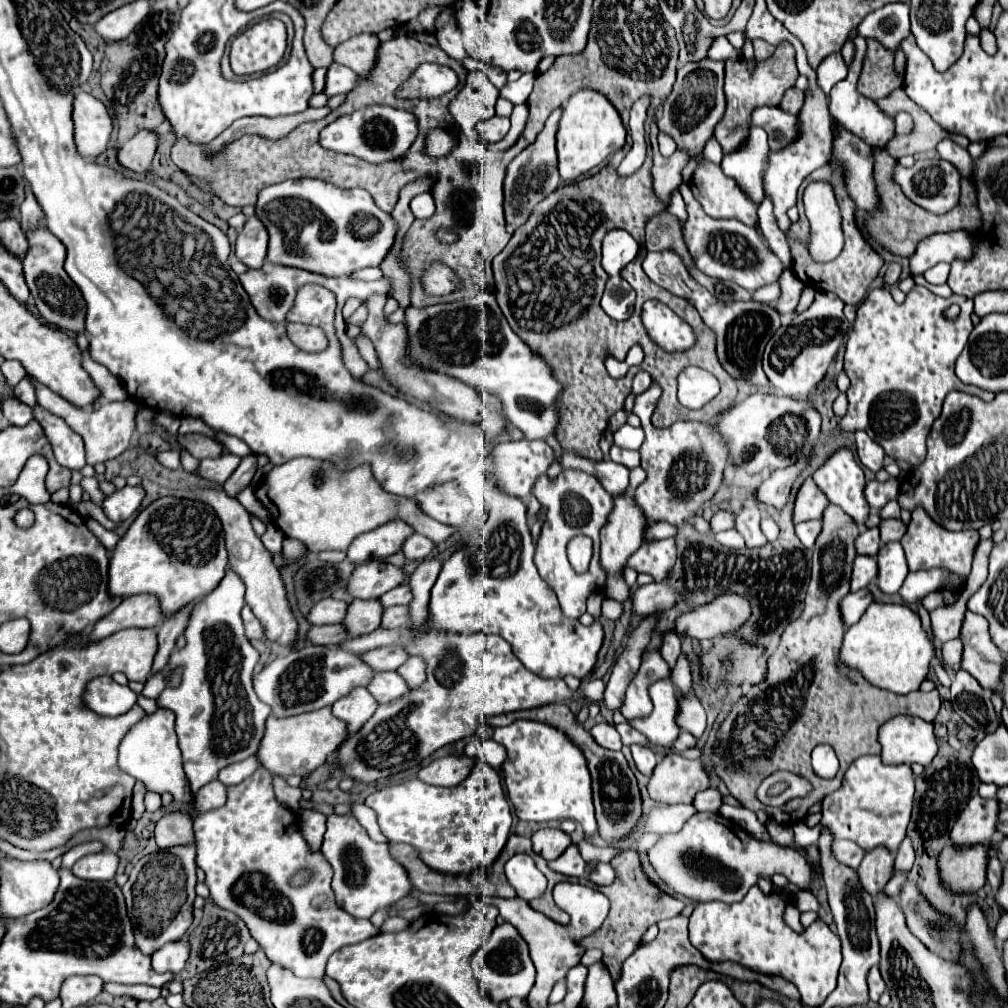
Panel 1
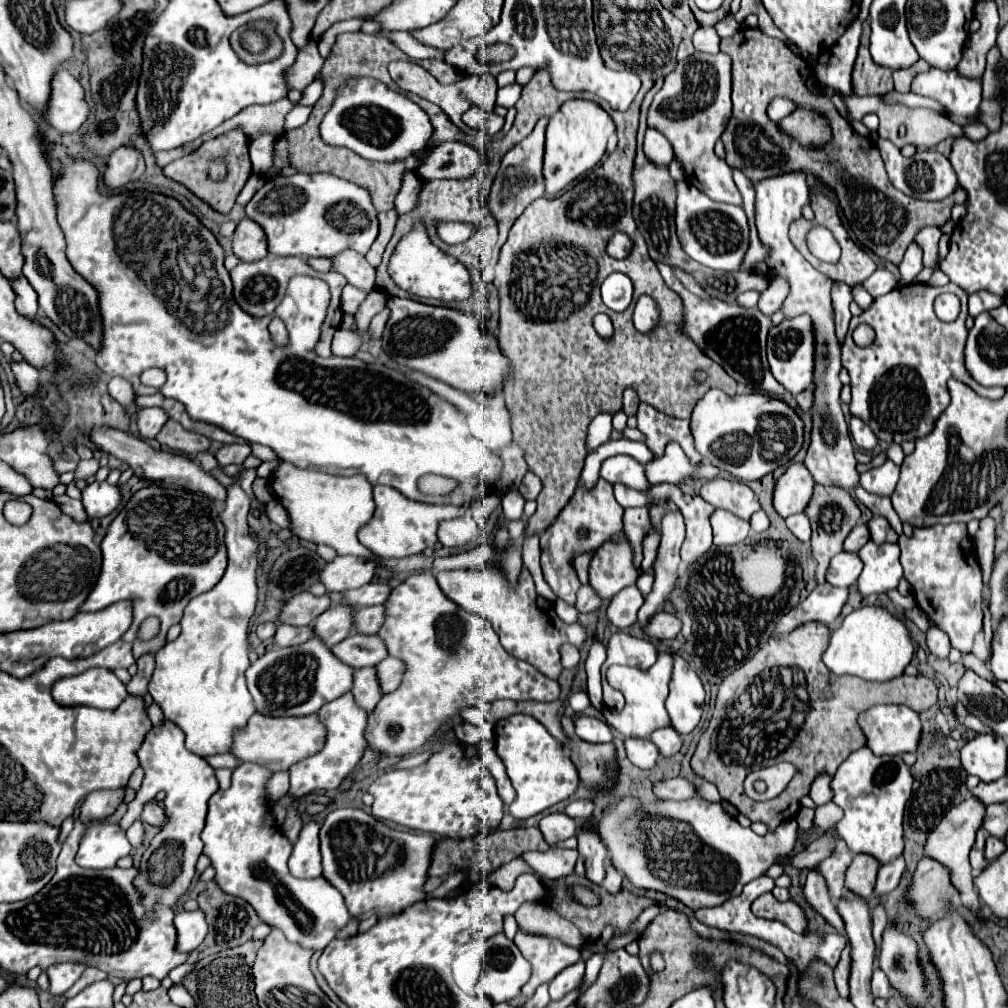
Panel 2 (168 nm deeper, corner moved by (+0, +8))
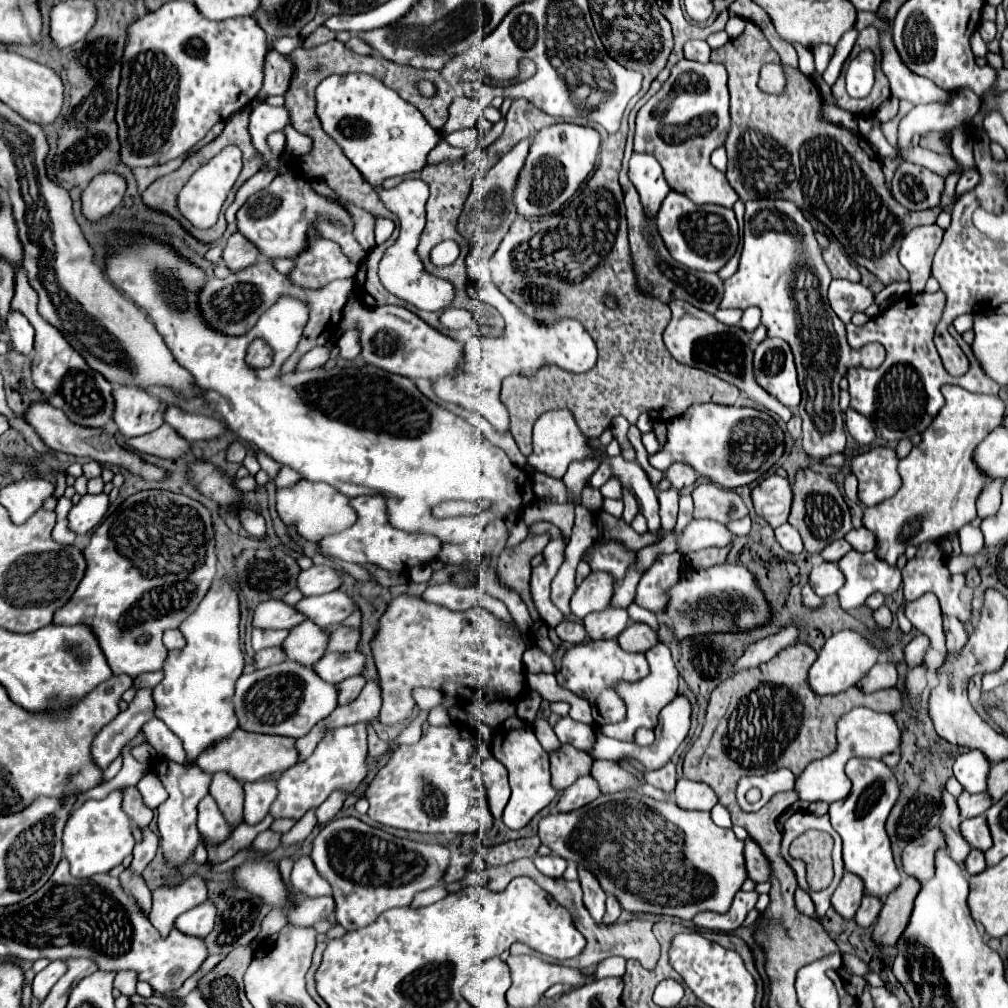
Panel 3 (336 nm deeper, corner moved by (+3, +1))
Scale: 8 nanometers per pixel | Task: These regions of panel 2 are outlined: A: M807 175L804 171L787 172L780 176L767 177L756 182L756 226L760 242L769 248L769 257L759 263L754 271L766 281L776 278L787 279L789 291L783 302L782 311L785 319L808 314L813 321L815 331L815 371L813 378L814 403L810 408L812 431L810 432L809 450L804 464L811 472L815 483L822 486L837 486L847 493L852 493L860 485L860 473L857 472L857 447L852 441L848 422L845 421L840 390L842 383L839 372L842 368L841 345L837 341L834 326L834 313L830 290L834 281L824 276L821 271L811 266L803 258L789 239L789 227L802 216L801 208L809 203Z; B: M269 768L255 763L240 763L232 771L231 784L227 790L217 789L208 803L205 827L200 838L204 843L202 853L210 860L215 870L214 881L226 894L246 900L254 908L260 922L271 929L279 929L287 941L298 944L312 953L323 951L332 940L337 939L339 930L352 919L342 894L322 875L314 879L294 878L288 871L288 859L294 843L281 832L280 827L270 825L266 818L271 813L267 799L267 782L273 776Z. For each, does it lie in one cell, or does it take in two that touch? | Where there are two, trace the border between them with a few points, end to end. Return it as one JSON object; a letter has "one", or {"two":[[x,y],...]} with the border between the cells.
{"A":"one","B":"one"}

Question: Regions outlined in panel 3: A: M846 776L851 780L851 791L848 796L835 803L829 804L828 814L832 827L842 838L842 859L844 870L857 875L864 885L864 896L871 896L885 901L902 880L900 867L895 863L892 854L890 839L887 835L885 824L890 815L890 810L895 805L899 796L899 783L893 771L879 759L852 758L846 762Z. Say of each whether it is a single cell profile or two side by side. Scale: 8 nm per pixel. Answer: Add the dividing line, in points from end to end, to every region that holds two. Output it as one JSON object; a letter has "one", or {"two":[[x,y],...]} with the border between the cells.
{"A":"one"}

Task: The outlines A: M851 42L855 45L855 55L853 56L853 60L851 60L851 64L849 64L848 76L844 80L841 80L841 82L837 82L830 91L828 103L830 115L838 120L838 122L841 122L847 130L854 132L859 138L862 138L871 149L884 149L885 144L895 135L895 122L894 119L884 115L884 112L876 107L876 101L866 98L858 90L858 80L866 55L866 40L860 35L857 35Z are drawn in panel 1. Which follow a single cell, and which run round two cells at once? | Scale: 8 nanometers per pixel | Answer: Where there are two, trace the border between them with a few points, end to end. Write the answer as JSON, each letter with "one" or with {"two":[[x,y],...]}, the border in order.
{"A":"one"}

